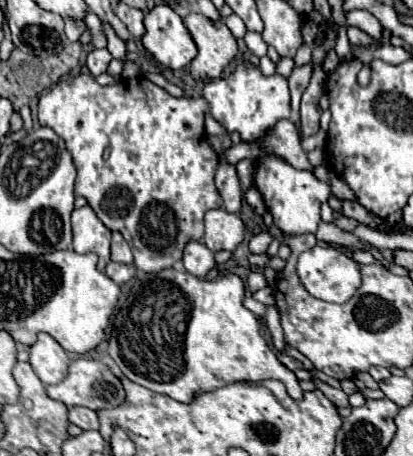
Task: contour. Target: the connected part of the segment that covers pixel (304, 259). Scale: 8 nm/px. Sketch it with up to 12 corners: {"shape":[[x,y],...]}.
{"shape":[[315,246],[297,262],[299,280],[319,300],[347,302],[359,264]]}

